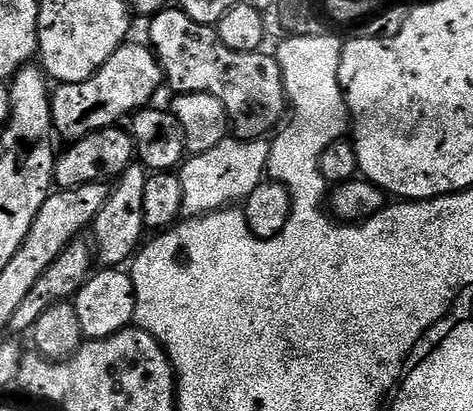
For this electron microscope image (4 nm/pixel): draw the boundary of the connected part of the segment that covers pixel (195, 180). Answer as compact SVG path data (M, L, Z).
M226 137L213 149L187 158L178 171L182 181L182 213L195 218L243 202L263 182L270 147L271 144L262 137L249 140Z

